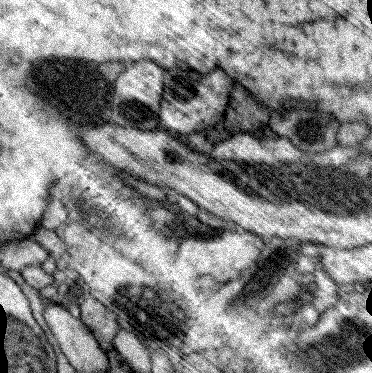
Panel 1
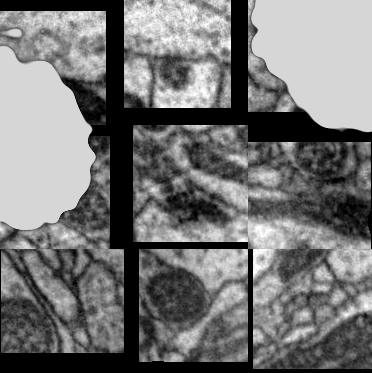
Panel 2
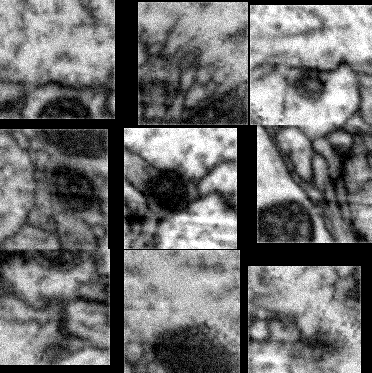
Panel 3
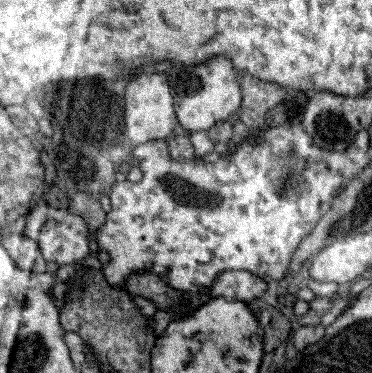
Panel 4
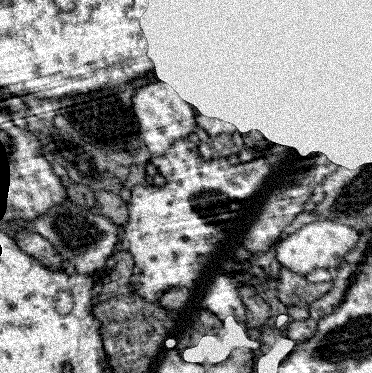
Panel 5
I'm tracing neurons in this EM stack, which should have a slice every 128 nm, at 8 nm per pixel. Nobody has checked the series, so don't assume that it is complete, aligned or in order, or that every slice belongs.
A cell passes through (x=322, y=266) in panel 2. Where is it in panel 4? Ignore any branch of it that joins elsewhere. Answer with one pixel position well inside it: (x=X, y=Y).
(x=321, y=289)

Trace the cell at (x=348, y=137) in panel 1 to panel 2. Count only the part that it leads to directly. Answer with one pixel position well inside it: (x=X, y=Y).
(x=366, y=147)

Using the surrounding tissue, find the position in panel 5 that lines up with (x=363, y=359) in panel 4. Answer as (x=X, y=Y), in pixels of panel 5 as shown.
(x=352, y=353)

